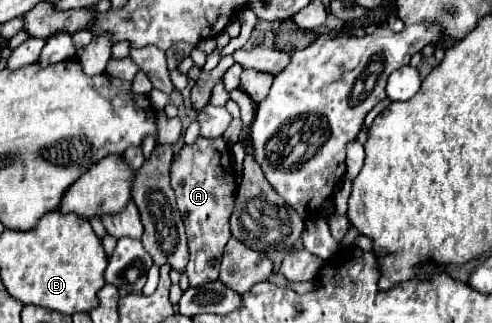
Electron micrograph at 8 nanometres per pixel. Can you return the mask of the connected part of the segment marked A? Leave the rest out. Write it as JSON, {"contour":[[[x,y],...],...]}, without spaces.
{"contour":[[[200,136],[196,138],[194,144],[184,144],[184,148],[172,160],[170,178],[178,210],[182,214],[188,234],[190,262],[186,266],[186,274],[190,278],[190,286],[212,282],[218,278],[222,252],[226,242],[230,240],[228,220],[234,208],[234,194],[236,194],[236,172],[230,160],[228,142],[222,136],[216,140]]]}

